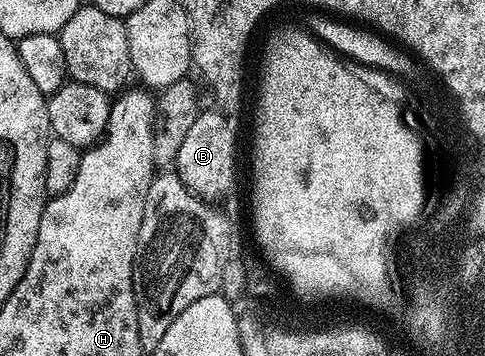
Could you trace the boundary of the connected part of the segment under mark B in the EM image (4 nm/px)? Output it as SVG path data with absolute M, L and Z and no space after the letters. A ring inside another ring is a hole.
M203 111L187 131L175 162L175 172L194 196L206 203L217 203L233 189L237 181L237 137L229 126L230 118L220 111Z

